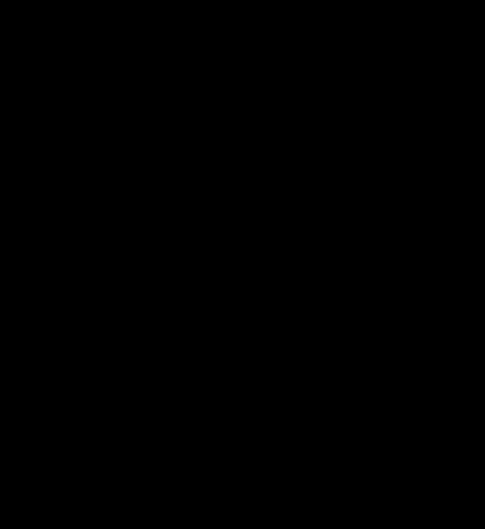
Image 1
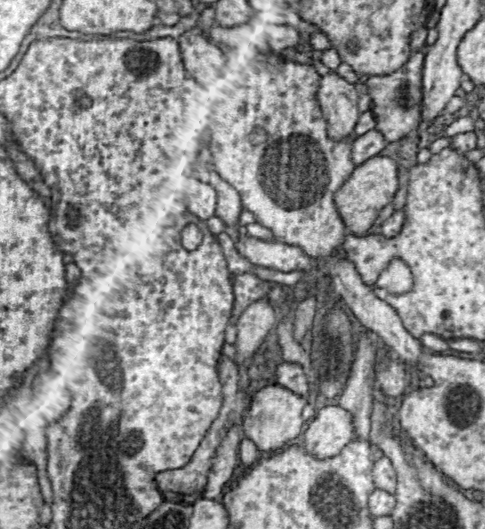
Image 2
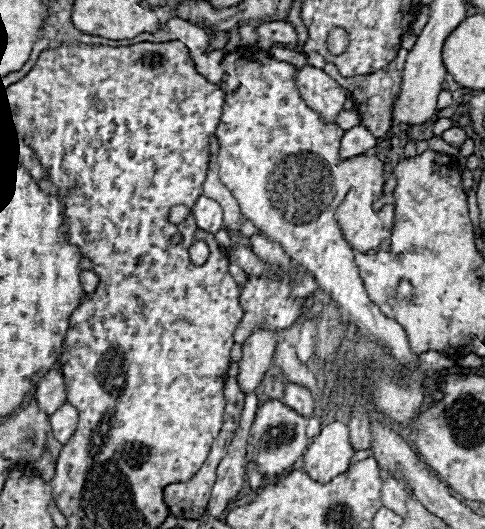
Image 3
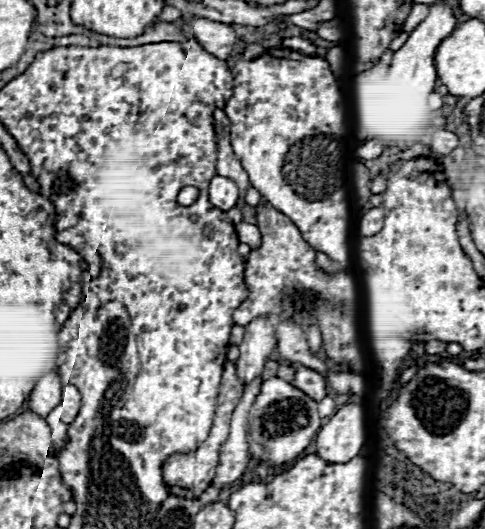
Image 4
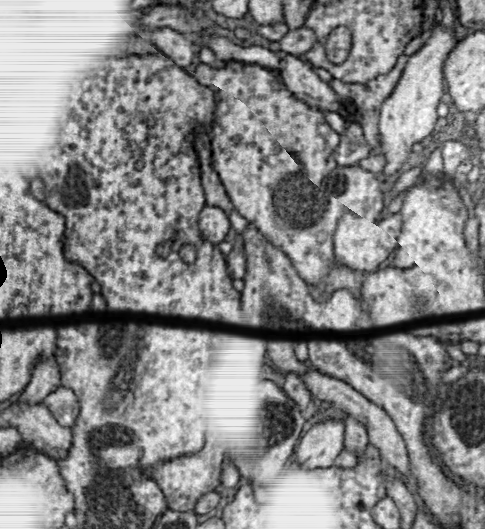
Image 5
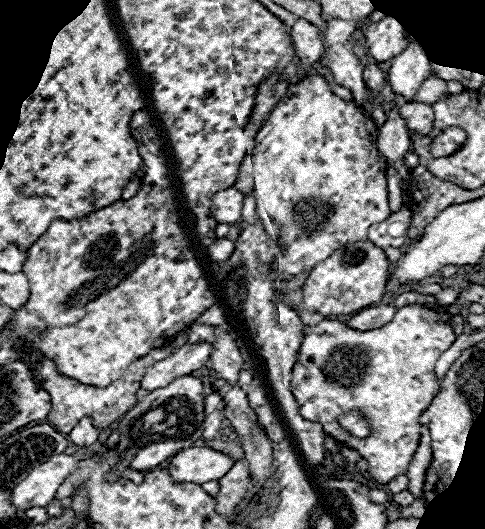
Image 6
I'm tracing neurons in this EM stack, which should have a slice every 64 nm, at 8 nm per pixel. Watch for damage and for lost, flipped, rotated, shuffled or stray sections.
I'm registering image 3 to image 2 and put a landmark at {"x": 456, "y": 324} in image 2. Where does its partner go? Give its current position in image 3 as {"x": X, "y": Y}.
{"x": 463, "y": 340}

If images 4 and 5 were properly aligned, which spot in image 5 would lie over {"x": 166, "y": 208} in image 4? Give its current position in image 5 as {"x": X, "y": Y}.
{"x": 161, "y": 245}

